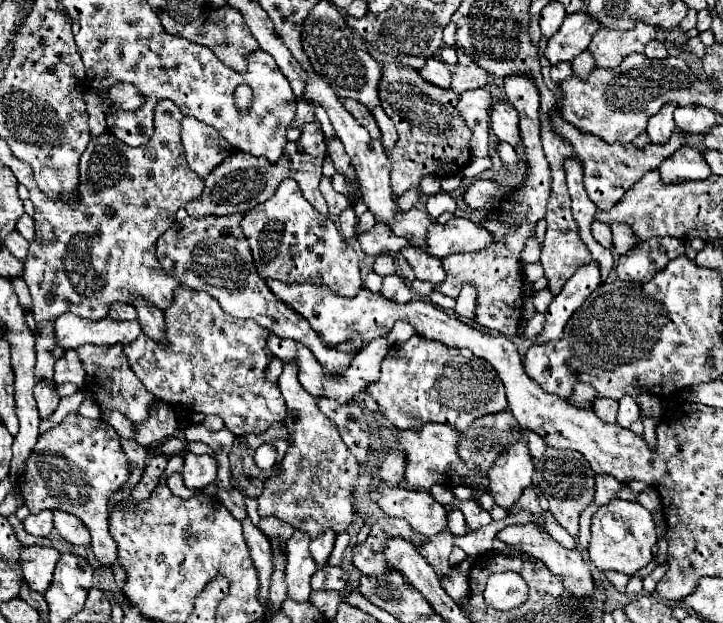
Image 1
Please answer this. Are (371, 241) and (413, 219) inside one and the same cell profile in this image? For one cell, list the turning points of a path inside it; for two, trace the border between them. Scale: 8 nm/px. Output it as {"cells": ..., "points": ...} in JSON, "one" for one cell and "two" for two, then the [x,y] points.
{"cells":"two","points":[[389,225],[389,227],[392,229],[392,232],[396,236],[407,237],[409,241],[412,241],[414,244],[417,244],[417,247]]}

